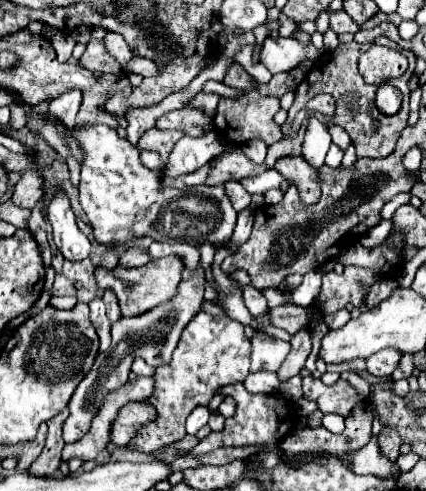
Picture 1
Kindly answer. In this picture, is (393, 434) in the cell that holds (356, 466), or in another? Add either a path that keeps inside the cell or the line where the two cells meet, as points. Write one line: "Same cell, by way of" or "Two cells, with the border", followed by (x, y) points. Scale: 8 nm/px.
Two cells, with the border (382, 422), (383, 428), (379, 433), (377, 441), (379, 451), (384, 456), (387, 456), (387, 459), (395, 462)

